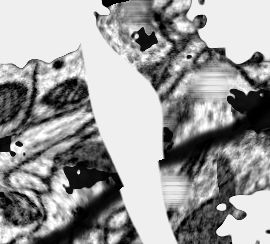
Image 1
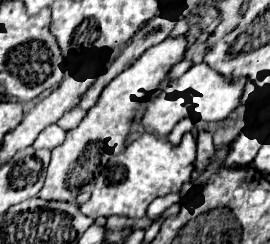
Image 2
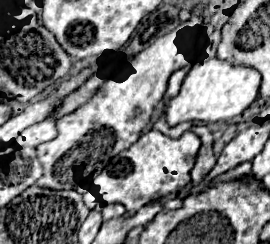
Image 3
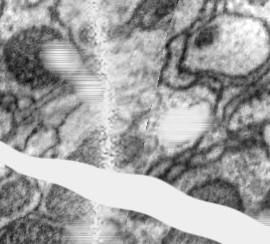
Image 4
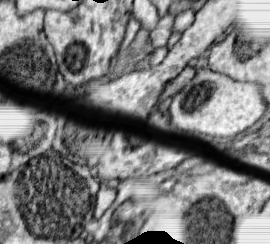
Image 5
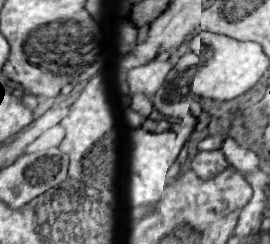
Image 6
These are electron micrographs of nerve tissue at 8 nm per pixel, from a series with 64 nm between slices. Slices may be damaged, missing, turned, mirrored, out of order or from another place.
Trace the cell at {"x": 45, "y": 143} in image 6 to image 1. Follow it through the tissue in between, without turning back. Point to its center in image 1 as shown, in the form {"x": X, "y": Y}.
{"x": 26, "y": 180}

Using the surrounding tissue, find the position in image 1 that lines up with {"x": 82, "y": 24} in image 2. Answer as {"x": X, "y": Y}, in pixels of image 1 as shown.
{"x": 70, "y": 77}

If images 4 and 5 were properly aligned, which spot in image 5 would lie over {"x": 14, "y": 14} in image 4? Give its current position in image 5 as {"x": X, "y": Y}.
{"x": 1, "y": 33}

